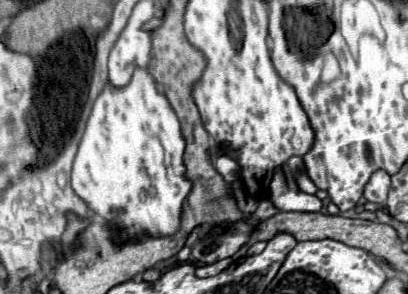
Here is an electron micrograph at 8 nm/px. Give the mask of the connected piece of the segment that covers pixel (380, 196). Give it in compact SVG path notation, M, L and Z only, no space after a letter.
M375 172L371 176L371 180L367 182L365 186L365 200L367 202L385 202L387 200L387 192L389 192L389 186L391 186L391 178L387 172Z

